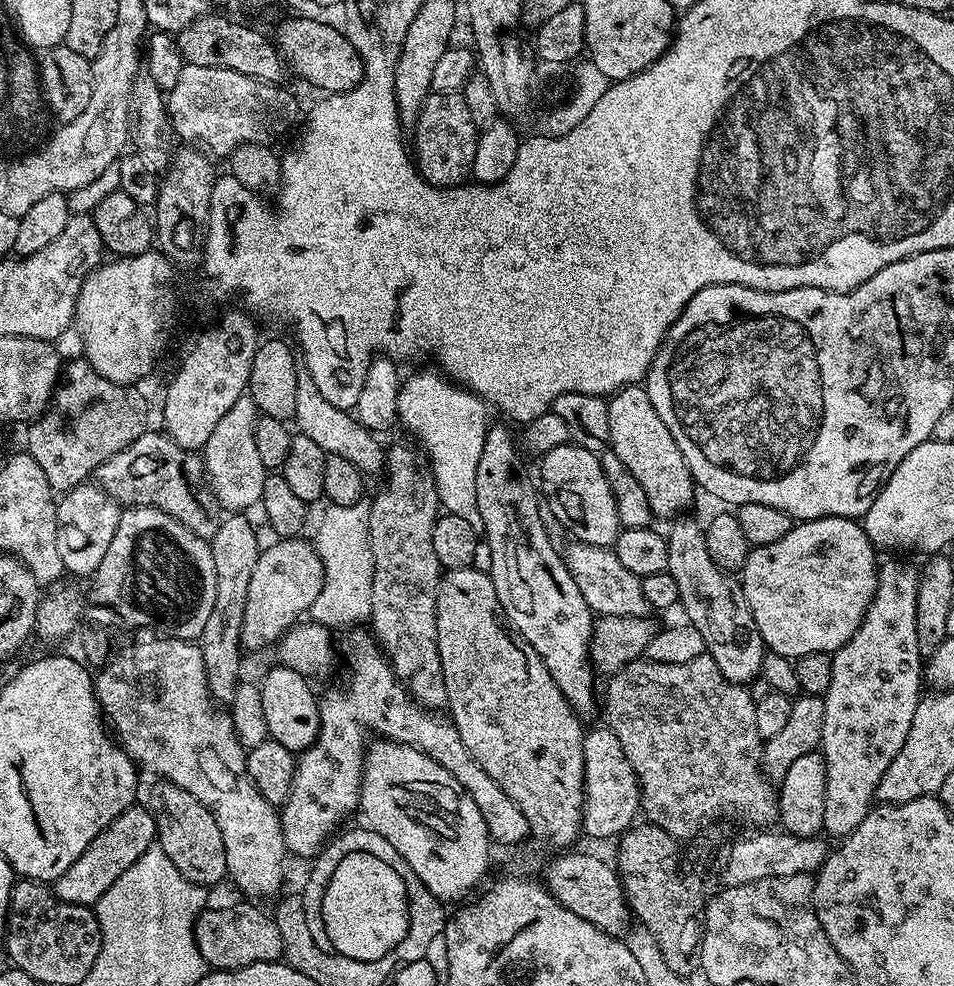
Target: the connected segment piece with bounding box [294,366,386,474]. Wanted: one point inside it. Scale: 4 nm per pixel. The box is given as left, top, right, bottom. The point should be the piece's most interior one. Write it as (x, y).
(339, 435)

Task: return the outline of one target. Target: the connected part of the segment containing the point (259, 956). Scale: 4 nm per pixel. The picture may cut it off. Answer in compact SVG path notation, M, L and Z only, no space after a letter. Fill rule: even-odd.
M255 903L236 904L233 908L212 908L196 917L196 945L205 965L212 970L245 968L258 962L277 962L284 955L282 934L275 919L255 908Z

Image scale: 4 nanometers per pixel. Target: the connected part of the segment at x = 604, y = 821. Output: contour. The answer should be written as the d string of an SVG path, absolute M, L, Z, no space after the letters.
M607 726L591 729L584 738L583 835L596 840L619 837L632 827L640 811L640 783L618 738Z

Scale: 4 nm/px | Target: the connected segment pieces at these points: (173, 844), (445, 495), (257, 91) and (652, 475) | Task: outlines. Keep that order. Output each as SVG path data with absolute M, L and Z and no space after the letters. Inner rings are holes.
M160 778L148 792L146 807L156 823L156 840L158 847L168 855L170 862L178 866L178 870L195 884L209 886L222 881L228 875L226 866L226 850L222 842L222 830L218 830L218 822L190 790L182 790L173 780Z
M416 372L401 383L398 420L420 439L419 447L426 453L426 463L436 479L440 508L447 515L470 522L470 526L480 534L484 527L482 514L478 514L475 474L478 473L483 440L490 427L489 409L475 392L457 386L447 376L436 372Z
M185 64L178 86L166 94L172 131L184 139L181 141L195 142L216 158L231 157L234 149L243 144L271 145L272 139L282 135L300 112L295 94L280 86L271 80L238 74L233 68Z
M630 384L620 389L608 400L610 410L610 451L622 458L626 470L634 474L642 490L646 490L646 502L650 502L653 517L679 517L688 508L692 500L692 491L698 485L692 479L692 471L678 450L678 442L674 442L674 434L666 430L666 422L658 418L658 410L654 410L654 402L650 402L647 387Z

